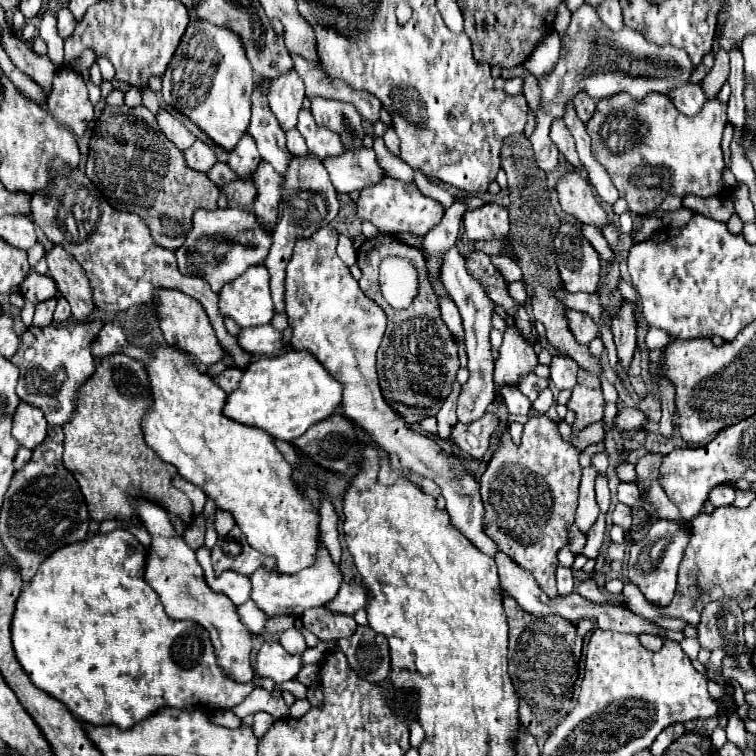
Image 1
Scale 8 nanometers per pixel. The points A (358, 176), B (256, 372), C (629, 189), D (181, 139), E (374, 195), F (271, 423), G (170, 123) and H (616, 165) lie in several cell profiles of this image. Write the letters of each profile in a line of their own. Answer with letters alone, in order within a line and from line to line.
A
B F
C H
D G
E

